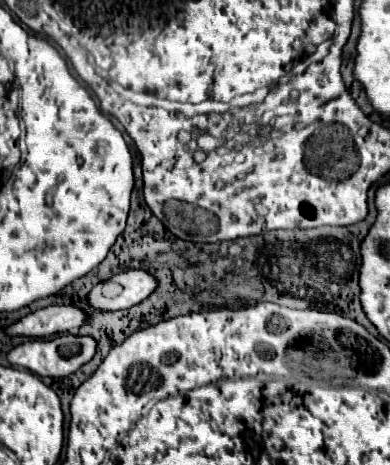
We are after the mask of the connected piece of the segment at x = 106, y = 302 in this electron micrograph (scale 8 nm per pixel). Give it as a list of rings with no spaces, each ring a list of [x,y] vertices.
[[[128,270],[112,276],[106,282],[96,284],[86,296],[86,302],[100,312],[126,310],[148,298],[154,288],[156,280],[148,272]]]

